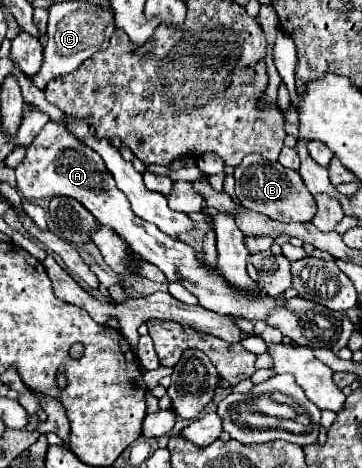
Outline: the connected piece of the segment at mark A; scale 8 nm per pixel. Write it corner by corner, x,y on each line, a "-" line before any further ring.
48,121
36,141
26,147
26,157
16,167
16,183
24,199
66,195
80,201
98,219
98,223
114,229
126,241
132,253
162,269
168,275
168,281
180,281
190,293
194,293
204,309
210,309
218,315
236,315
252,321
266,319
268,325
278,327
284,337
290,337
298,345
310,347
326,347
326,333
340,331
342,313
330,311
314,301
294,297
284,303
284,299
274,299
268,295
254,297
234,291
218,271
210,271
204,267
204,261
196,257
190,245
178,239
170,239
156,225
138,219
128,205
128,197
124,197
124,193
116,189
112,175
108,173
108,169
104,169
102,157
54,121

